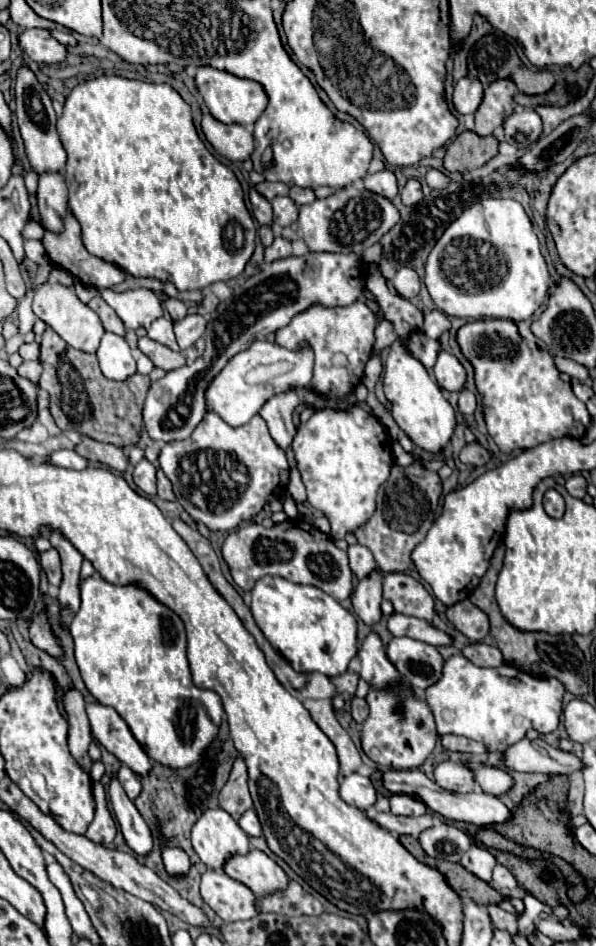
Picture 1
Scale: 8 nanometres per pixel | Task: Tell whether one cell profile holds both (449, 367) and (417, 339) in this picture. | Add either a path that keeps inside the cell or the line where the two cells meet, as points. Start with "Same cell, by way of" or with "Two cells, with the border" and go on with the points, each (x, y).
Two cells, with the border (432, 374), (433, 365), (437, 360), (437, 355), (441, 348)

